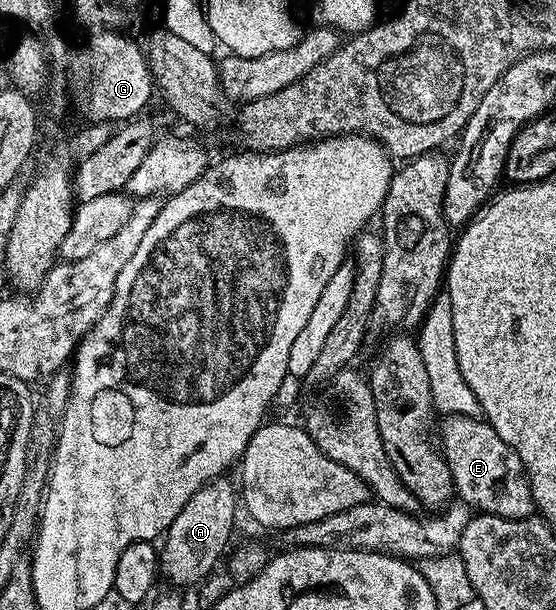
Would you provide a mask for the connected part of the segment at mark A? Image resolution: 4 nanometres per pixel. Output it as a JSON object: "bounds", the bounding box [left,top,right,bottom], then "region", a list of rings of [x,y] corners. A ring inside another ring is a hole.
{"bounds":[158,475,237,586],"region":[[[221,475],[201,486],[201,490],[197,490],[197,494],[193,494],[193,498],[185,502],[181,514],[177,514],[177,518],[173,518],[173,522],[168,526],[158,549],[159,571],[164,581],[175,586],[184,586],[183,584],[197,586],[210,572],[220,567],[232,543],[235,502],[237,506],[236,485],[234,488],[227,479],[226,475]]]}

